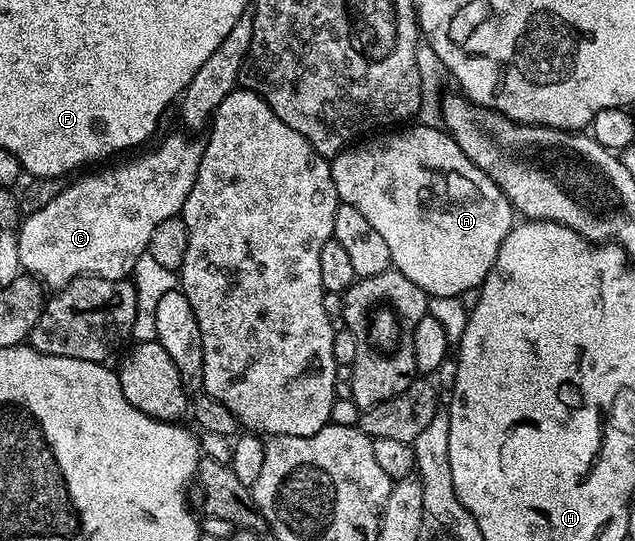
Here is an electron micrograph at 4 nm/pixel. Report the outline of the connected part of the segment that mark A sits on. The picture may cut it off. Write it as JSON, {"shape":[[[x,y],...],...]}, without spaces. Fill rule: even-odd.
{"shape":[[[416,124],[374,135],[361,142],[366,144],[346,147],[332,157],[337,199],[340,203],[355,206],[359,214],[365,215],[367,223],[384,239],[391,253],[392,267],[411,278],[426,296],[461,298],[472,288],[473,291],[480,289],[491,266],[495,266],[499,246],[503,246],[503,238],[507,238],[514,226],[515,209],[497,183],[459,150],[444,127]]]}

